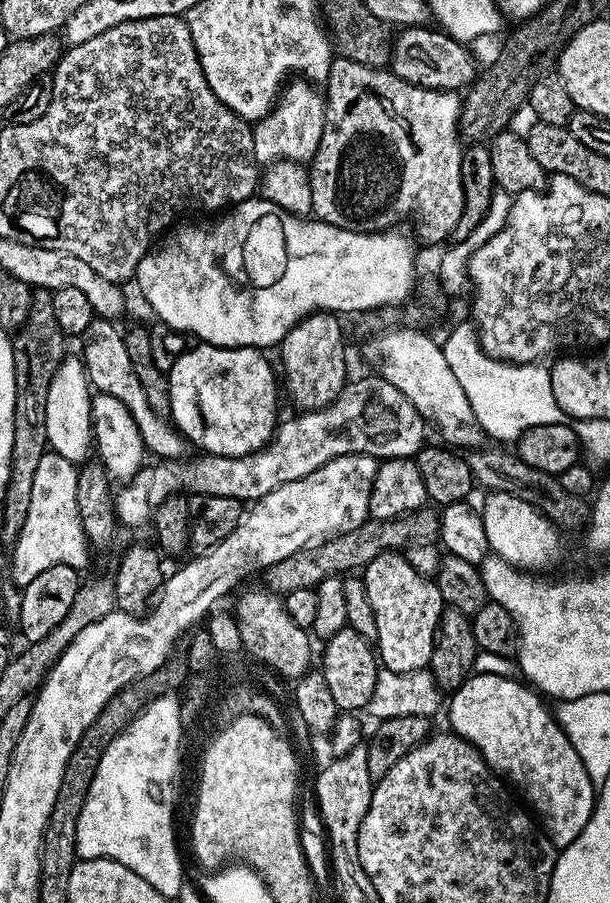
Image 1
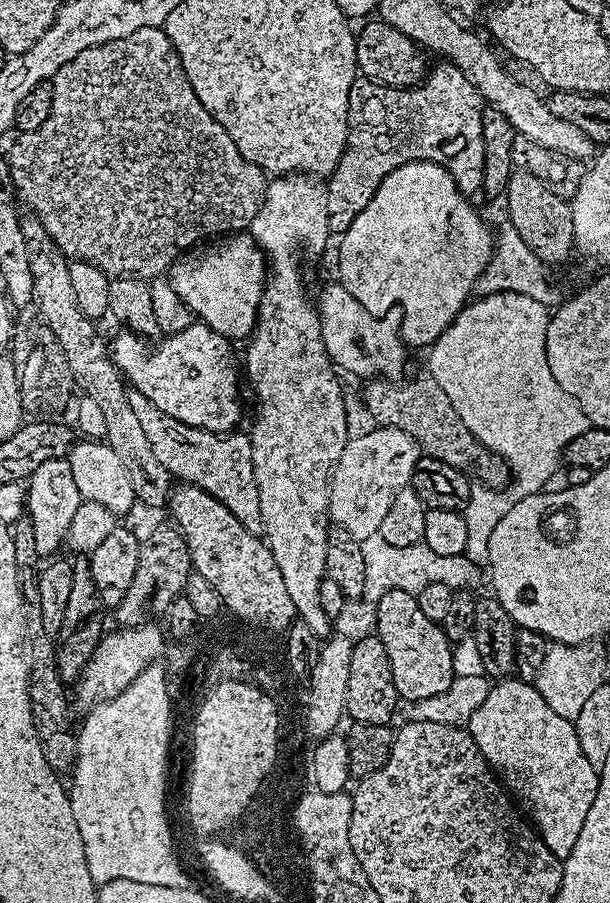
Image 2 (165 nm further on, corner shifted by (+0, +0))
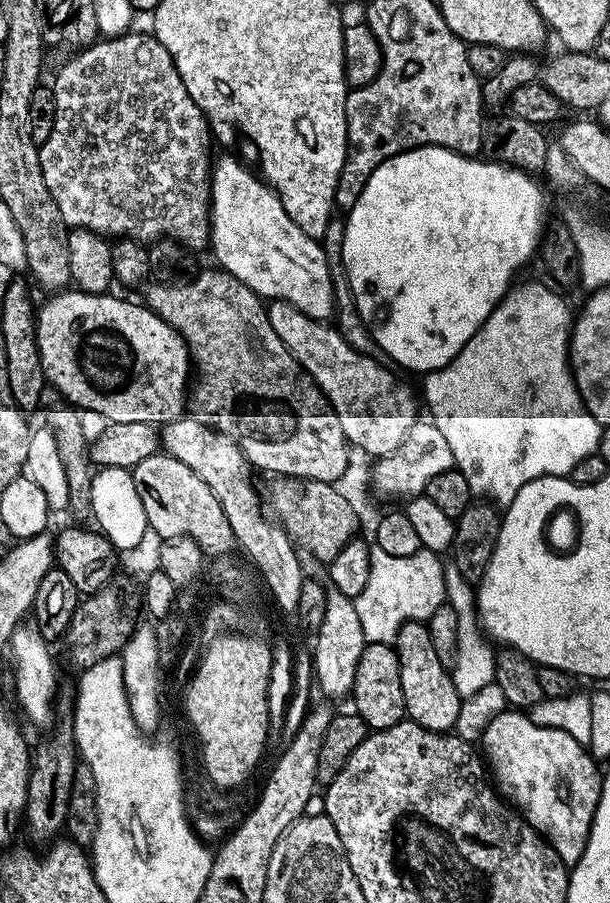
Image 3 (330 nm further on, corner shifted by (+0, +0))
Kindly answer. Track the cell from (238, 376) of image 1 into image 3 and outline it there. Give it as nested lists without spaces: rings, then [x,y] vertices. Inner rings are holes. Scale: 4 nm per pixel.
[[[63,290],[47,297],[44,305],[39,305],[36,314],[36,349],[40,355],[40,365],[44,371],[44,379],[61,392],[63,399],[77,409],[96,410],[104,414],[109,422],[146,422],[163,426],[172,420],[179,420],[185,415],[186,405],[190,400],[190,357],[188,343],[158,314],[154,314],[143,303],[135,304],[132,300],[119,300],[113,294],[90,294],[79,290]]]

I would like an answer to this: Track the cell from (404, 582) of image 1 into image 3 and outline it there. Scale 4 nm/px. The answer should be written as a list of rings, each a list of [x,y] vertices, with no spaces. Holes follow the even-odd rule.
[[[406,621],[397,632],[394,647],[400,663],[402,698],[407,719],[431,732],[451,733],[456,727],[461,696],[454,688],[451,671],[437,657],[427,623]]]

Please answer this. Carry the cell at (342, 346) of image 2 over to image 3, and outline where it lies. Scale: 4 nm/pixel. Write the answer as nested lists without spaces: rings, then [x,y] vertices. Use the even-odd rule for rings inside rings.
[[[232,156],[222,157],[217,164],[215,161],[214,167],[210,172],[210,179],[212,182],[212,199],[210,201],[210,252],[216,255],[216,260],[220,263],[217,265],[219,265],[223,271],[228,272],[234,278],[238,278],[238,282],[250,286],[250,290],[254,290],[257,296],[267,298],[269,301],[285,300],[290,306],[302,310],[302,314],[306,314],[310,318],[325,322],[331,321],[336,307],[336,288],[332,285],[328,255],[324,252],[323,243],[321,243],[320,240],[315,240],[306,235],[305,232],[293,222],[290,218],[290,214],[286,214],[286,210],[282,206],[279,196],[268,187],[267,183],[265,183],[253,169],[252,172],[248,168],[243,168]]]

